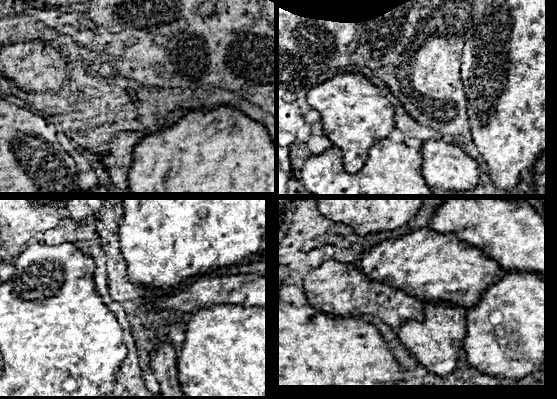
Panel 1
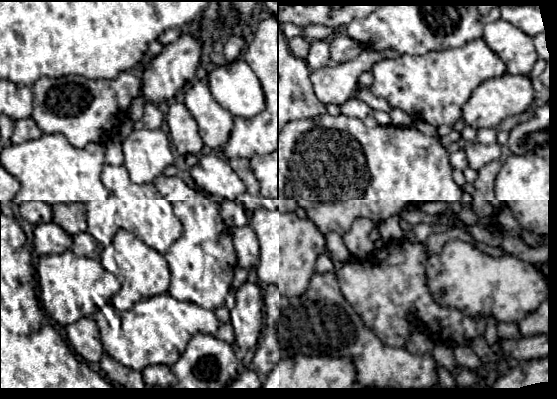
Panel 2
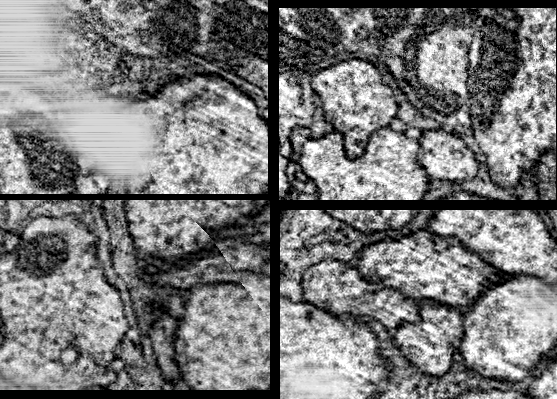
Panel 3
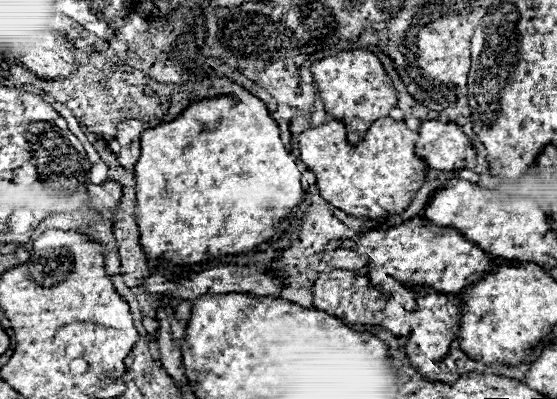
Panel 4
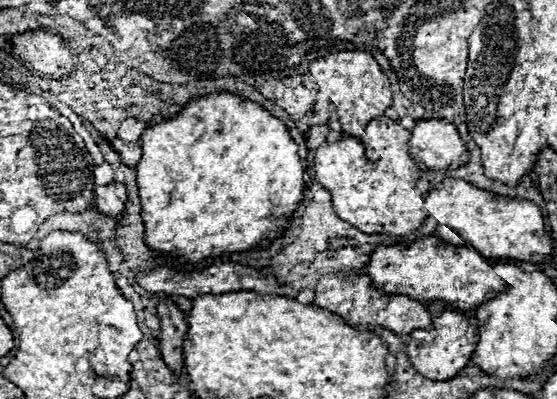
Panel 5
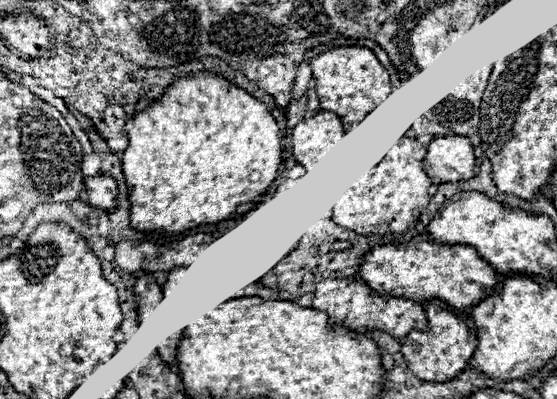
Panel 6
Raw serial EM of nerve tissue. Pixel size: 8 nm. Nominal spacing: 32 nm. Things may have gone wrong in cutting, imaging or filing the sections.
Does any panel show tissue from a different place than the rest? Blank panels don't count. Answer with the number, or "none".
2

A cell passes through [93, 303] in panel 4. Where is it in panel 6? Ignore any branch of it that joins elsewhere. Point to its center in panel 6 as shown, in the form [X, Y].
[62, 318]

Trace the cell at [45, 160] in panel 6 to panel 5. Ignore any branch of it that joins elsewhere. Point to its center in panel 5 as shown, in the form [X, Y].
[9, 152]

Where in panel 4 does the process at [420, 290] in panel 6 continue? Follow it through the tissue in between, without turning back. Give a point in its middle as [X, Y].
[417, 253]

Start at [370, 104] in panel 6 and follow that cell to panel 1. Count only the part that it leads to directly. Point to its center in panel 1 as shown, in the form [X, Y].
[352, 114]

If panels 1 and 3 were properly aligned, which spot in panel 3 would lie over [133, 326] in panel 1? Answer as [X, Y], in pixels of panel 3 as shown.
[135, 301]

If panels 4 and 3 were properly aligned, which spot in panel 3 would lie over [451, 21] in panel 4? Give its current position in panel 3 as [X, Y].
[450, 30]

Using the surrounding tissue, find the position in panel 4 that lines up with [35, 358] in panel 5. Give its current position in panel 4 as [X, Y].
[31, 359]

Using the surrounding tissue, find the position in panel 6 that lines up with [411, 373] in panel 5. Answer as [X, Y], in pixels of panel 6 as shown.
[409, 375]

